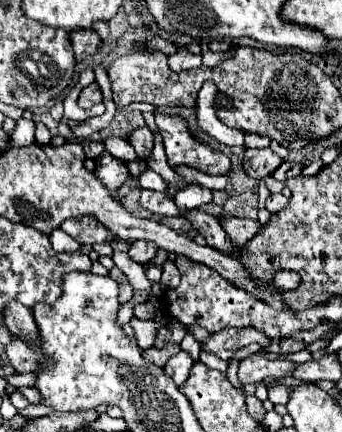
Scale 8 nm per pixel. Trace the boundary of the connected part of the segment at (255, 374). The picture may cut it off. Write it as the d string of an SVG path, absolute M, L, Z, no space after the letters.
M251 355L243 359L239 365L239 383L247 385L247 383L259 383L267 377L275 377L275 379L291 377L297 367L299 363L293 363L293 361L281 361L281 359L271 361L259 355Z

